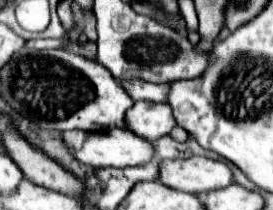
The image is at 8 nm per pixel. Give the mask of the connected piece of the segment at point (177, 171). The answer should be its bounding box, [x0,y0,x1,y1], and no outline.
[159,156,233,194]

